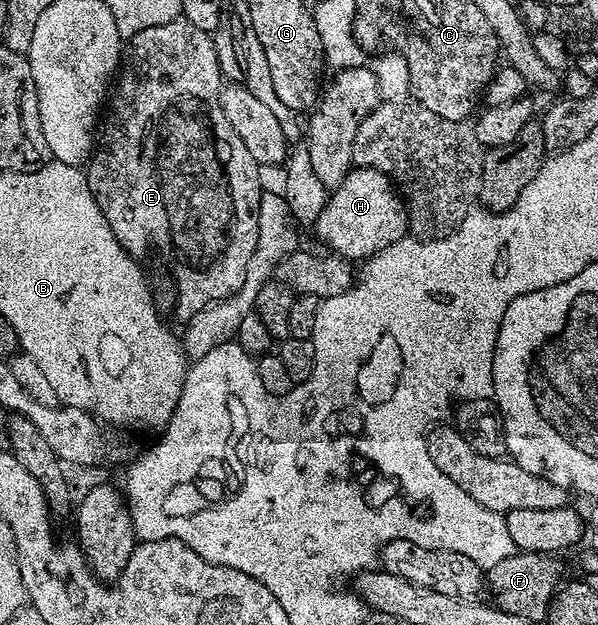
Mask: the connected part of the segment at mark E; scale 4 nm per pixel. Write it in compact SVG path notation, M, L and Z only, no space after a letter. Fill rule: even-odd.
M184 18L163 22L163 26L147 26L147 30L139 30L128 37L124 45L119 71L115 76L115 87L108 101L109 117L106 120L104 117L103 120L105 133L102 136L100 133L99 143L87 161L89 189L99 210L107 218L119 246L123 246L125 251L134 258L141 258L149 247L153 247L165 259L165 264L173 275L171 283L175 289L175 312L182 318L191 317L209 305L227 300L229 296L233 296L240 290L247 278L248 262L255 254L259 238L259 202L263 193L259 184L258 163L255 158L251 158L251 150L247 150L243 138L235 134L231 122L227 122L227 114L223 114L222 87L221 67L219 58L215 54L215 42L210 33L199 30L199 26L191 26L191 22L187 22Z

